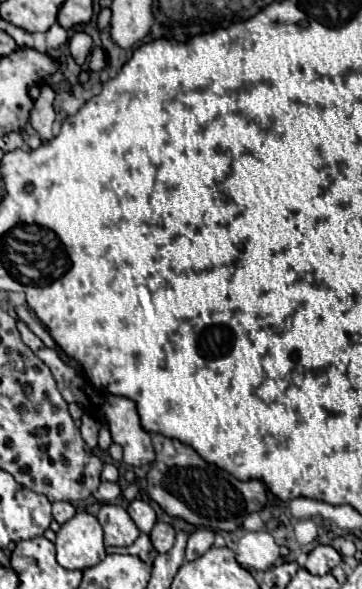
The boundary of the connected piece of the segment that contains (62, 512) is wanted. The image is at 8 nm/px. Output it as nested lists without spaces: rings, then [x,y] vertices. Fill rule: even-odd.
[[[55,501],[53,503],[53,519],[61,525],[67,519],[71,519],[75,515],[75,507],[69,501]]]

